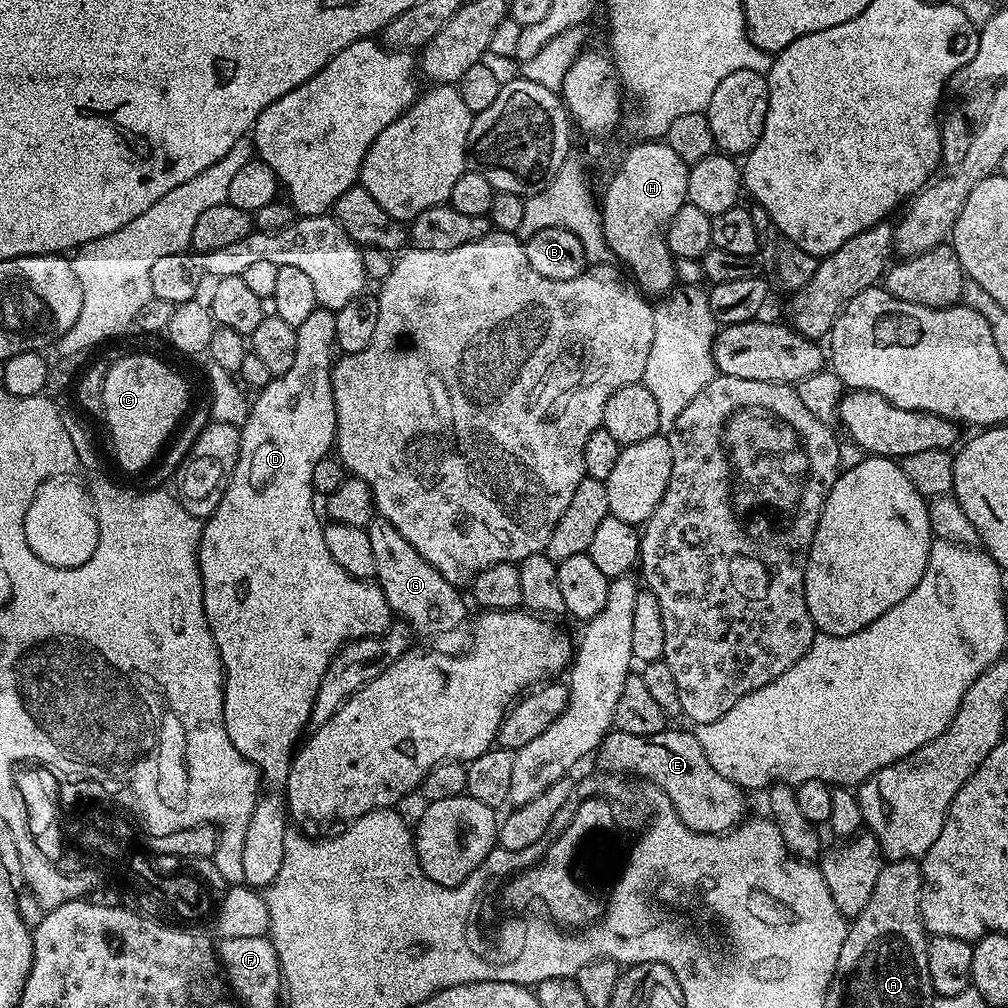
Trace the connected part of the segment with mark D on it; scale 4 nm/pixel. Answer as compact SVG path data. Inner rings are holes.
M316 307L310 314L310 318L306 318L306 322L302 322L302 326L296 328L296 349L294 350L294 366L290 366L290 370L286 370L286 374L281 376L273 376L266 387L259 389L255 393L256 401L251 401L248 417L243 427L240 428L240 457L234 466L234 474L230 478L230 482L226 486L226 494L222 494L222 502L218 502L218 510L214 510L212 516L207 517L203 521L204 533L200 539L200 577L202 578L202 586L204 587L204 613L208 619L210 630L214 634L214 642L220 651L220 661L224 667L224 725L226 726L226 734L230 734L230 742L234 742L234 750L238 750L238 754L242 754L245 760L249 760L256 768L261 770L267 769L268 760L284 760L291 761L294 753L297 751L298 745L301 743L302 737L305 735L304 727L309 727L312 719L312 707L314 706L314 694L318 694L318 686L322 686L322 674L326 674L326 666L331 662L332 657L348 643L349 640L361 640L363 636L380 636L394 623L394 613L392 607L386 602L386 594L381 590L379 584L372 580L359 580L350 574L346 574L346 570L342 570L342 566L338 566L338 562L334 562L334 557L330 554L330 550L326 550L326 538L324 537L324 524L322 516L316 513L316 508L312 505L312 496L314 497L314 489L312 479L314 478L314 466L318 465L320 459L327 457L333 451L336 443L336 407L334 406L334 390L332 389L332 366L334 363L334 345L336 343L336 331L334 330L334 322L336 321L336 313L328 308Z

